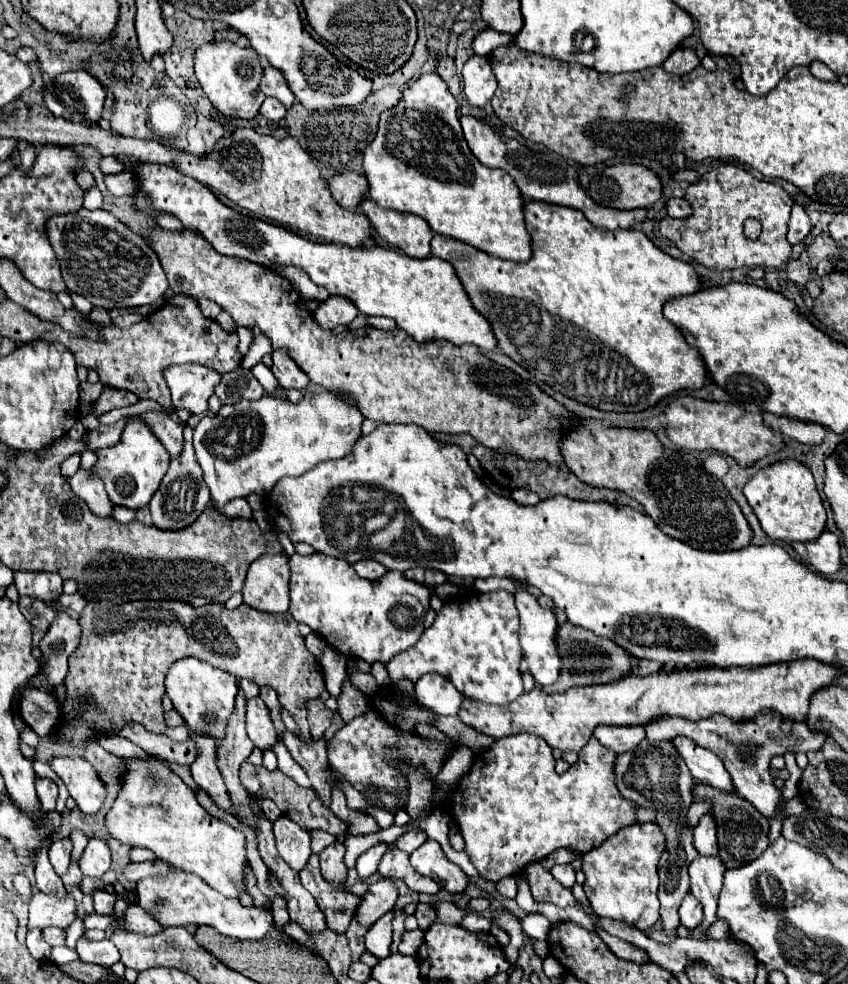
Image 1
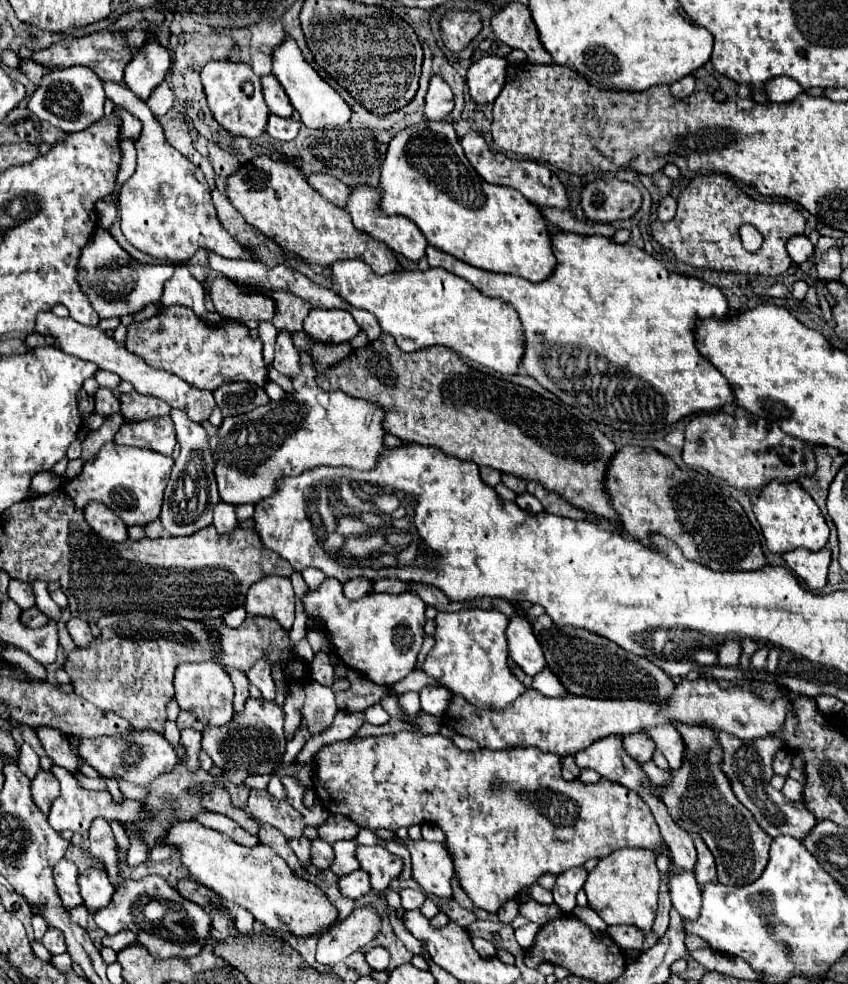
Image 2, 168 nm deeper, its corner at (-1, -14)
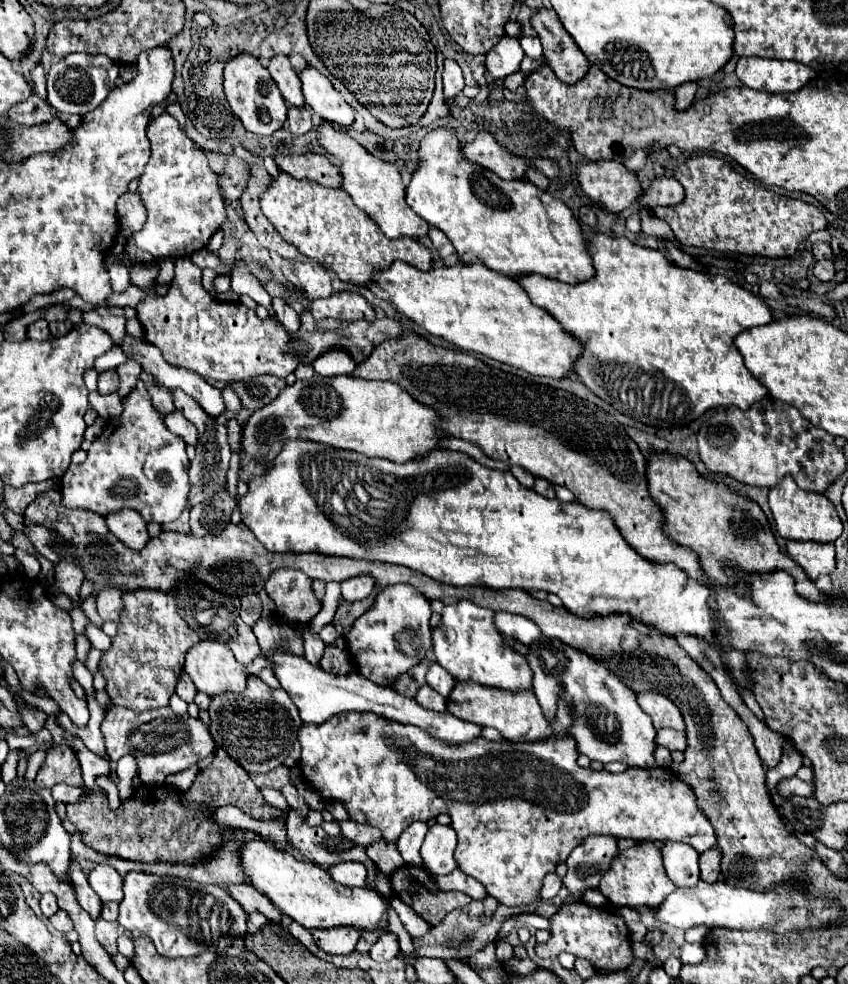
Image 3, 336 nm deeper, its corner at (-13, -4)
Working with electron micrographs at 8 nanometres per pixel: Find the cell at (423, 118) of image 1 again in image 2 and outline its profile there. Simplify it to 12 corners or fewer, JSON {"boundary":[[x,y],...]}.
{"boundary":[[430,79],[428,121],[388,145],[382,211],[472,267],[532,283],[552,233],[518,191],[490,185]]}

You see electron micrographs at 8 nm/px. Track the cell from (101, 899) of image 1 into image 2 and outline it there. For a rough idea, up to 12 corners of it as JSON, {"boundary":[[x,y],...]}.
{"boundary":[[158,875],[120,881],[94,921],[156,959],[188,959],[212,919]]}

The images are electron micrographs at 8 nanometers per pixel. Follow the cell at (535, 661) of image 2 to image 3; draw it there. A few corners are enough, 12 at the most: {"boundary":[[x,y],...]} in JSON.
{"boundary":[[496,613],[502,635],[532,645],[542,631],[528,617]]}

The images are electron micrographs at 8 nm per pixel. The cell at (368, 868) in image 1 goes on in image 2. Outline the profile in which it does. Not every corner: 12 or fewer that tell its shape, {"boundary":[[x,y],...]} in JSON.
{"boundary":[[368,873],[338,877],[338,891],[356,901],[370,891]]}

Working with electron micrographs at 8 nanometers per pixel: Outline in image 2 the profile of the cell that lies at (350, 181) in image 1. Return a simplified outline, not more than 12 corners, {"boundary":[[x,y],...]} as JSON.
{"boundary":[[324,173],[308,175],[308,183],[336,207],[346,207],[352,187]]}

